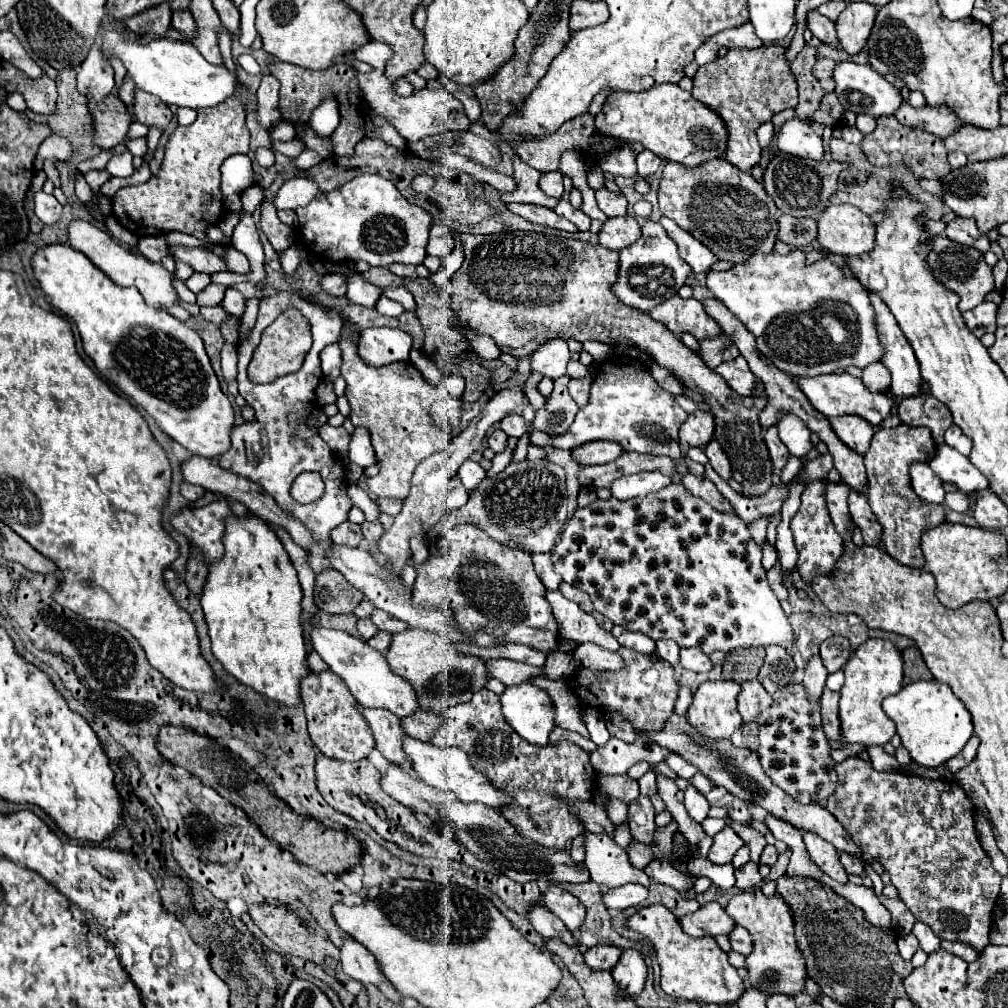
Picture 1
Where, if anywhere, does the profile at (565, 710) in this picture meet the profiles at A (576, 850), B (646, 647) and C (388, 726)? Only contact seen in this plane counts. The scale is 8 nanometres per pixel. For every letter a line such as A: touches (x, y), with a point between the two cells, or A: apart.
A: apart
B: apart
C: apart

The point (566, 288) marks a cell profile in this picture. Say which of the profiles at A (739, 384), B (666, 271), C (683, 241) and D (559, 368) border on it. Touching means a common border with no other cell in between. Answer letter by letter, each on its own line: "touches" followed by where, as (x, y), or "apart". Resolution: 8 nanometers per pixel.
A: touches (731, 387)
B: touches (617, 296)
C: apart
D: touches (547, 342)

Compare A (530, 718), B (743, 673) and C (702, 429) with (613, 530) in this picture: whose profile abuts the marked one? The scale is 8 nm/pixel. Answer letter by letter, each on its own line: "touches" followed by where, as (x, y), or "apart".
A: apart
B: touches (744, 647)
C: apart

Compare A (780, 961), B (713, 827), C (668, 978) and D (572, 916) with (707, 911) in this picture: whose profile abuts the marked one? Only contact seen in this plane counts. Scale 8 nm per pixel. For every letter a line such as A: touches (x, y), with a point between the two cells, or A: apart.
A: touches (731, 917)
B: apart
C: touches (692, 934)
D: apart

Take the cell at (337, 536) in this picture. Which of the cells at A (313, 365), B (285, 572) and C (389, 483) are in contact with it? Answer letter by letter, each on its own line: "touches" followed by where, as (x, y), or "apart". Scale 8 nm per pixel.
A: touches (335, 527)
B: apart
C: apart

